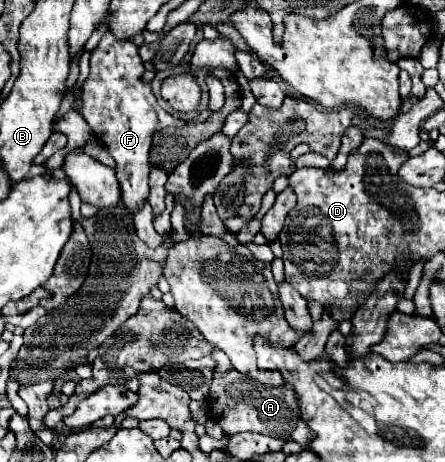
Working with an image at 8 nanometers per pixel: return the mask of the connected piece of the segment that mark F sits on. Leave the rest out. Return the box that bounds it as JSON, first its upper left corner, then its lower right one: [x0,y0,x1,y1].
[77,31,185,211]

